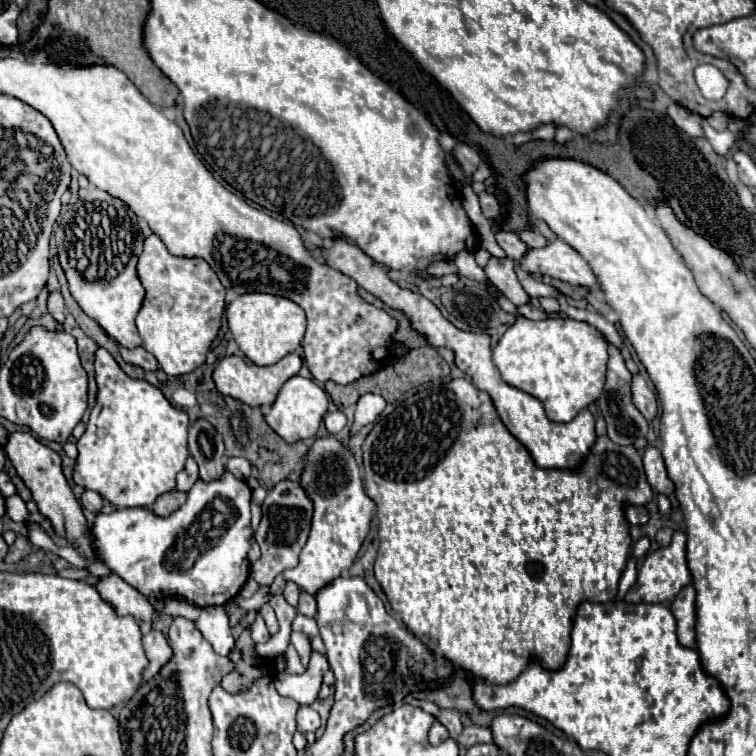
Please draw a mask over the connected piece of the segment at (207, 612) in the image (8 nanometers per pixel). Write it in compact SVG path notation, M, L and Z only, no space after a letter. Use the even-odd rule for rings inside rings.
M226 606L202 608L196 626L204 634L204 638L214 646L216 654L227 656L228 650L234 647L235 639L230 632L230 616Z

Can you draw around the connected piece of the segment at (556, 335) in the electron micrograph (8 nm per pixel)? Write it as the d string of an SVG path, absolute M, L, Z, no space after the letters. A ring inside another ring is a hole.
M518 318L500 338L494 348L494 364L498 366L504 382L510 386L518 386L524 392L536 396L546 410L546 416L552 422L570 422L584 406L592 404L604 388L606 382L606 362L608 362L608 342L604 334L588 322L572 320L572 318L544 318L544 320L528 320Z

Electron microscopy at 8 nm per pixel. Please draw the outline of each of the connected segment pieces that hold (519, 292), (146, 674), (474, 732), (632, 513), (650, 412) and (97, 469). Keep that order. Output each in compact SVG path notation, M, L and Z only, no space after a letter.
M492 256L484 268L488 280L516 306L528 304L528 294L520 286L516 272L514 272L514 260L512 258L496 258Z
M150 630L144 638L144 650L146 650L146 656L150 660L150 664L144 668L142 672L142 682L148 682L150 678L154 678L162 666L172 658L172 648L168 646L166 638L162 632L156 632L156 630Z
M468 726L468 728L462 730L458 742L464 744L466 748L470 748L474 744L480 744L480 742L492 742L492 730L482 728L482 726Z
M630 506L630 508L626 508L626 518L628 518L630 524L646 524L648 514L640 506Z
M640 374L632 378L632 398L634 398L634 406L642 412L642 416L648 422L652 422L658 414L658 400L656 400L656 394L646 386Z
M104 348L96 350L96 404L86 432L76 442L78 458L74 482L96 490L116 508L150 506L160 494L176 486L176 474L188 458L188 414L174 408L158 388L144 380L128 378Z

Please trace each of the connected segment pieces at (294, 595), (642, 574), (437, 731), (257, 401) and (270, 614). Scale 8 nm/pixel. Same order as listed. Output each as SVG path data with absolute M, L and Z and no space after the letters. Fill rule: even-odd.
M288 582L286 588L284 588L284 598L290 606L298 606L298 596L300 596L300 588L294 584L294 582Z
M676 530L668 548L658 548L646 556L638 572L638 582L626 594L626 602L672 602L678 592L690 584L690 580L692 576L686 566L686 534Z
M434 722L432 728L430 728L430 732L428 732L430 744L440 744L440 742L444 742L446 738L448 738L448 730L446 730L440 722Z
M288 354L272 366L256 366L246 356L226 356L214 368L212 380L214 380L218 392L232 396L232 398L236 398L248 406L264 406L264 404L272 404L276 400L282 384L288 378L296 376L300 372L300 368L302 368L302 358L298 354Z
M264 604L260 608L260 614L262 614L262 618L264 618L264 622L266 622L268 630L270 630L270 634L276 634L278 632L278 620L276 620L276 614L274 614L272 606L270 604Z

